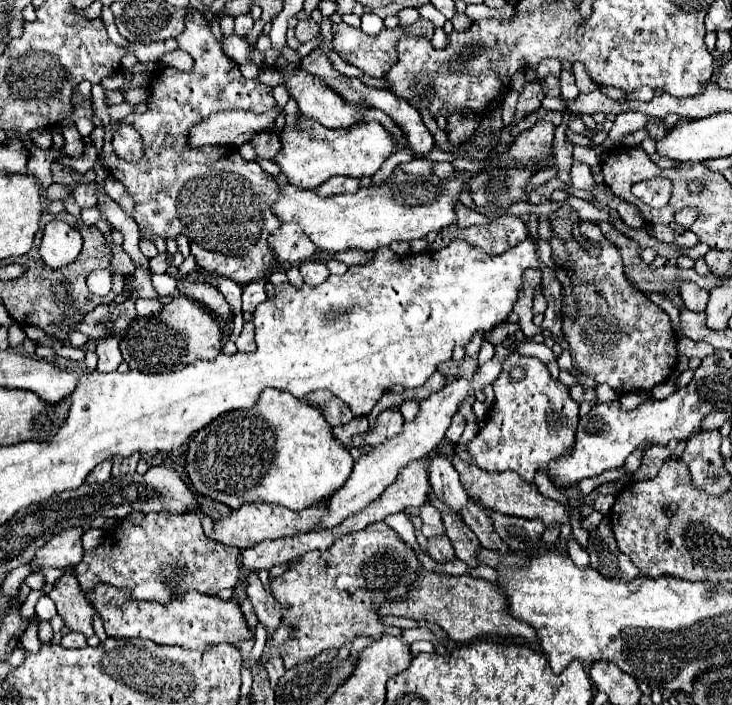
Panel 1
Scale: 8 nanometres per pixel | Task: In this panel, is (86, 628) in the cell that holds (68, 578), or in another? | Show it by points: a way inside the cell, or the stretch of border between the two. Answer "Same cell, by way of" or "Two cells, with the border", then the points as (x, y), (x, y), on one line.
Same cell, by way of (80, 620)

